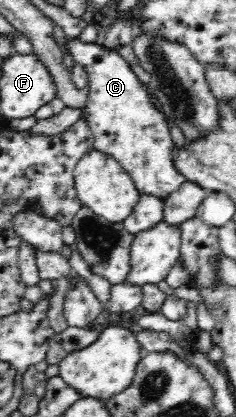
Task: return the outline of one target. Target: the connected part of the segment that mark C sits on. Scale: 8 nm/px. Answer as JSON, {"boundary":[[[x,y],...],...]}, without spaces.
{"boundary":[[[67,38],[65,52],[74,65],[81,66],[88,75],[88,96],[85,106],[87,124],[94,136],[97,151],[117,159],[131,176],[142,195],[164,199],[186,181],[173,166],[170,150],[174,145],[167,119],[151,102],[151,95],[134,74],[127,60],[115,49],[103,44],[83,42],[81,38]]]}

